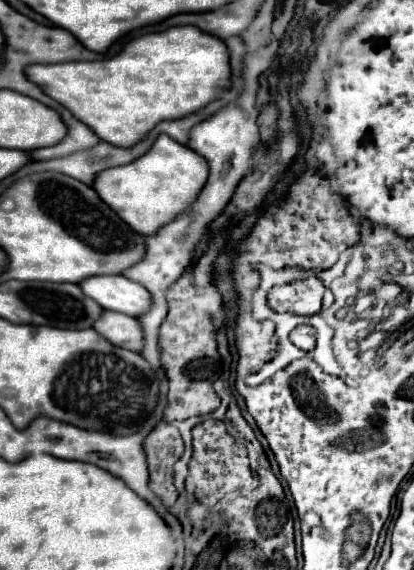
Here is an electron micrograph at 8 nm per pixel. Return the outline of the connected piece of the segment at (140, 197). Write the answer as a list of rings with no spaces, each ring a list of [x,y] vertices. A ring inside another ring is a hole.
[[[161,134],[153,148],[139,160],[119,166],[115,170],[105,170],[95,178],[93,188],[135,232],[143,236],[153,236],[161,226],[167,226],[185,212],[189,204],[197,200],[201,186],[209,178],[209,164],[189,146],[173,142],[169,136]]]

